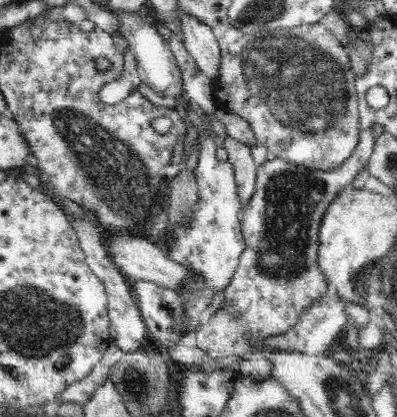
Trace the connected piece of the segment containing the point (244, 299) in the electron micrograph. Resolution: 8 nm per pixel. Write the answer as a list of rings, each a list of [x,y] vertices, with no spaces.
[[[371,128],[360,134],[355,152],[335,170],[325,171],[297,166],[281,158],[274,158],[258,165],[256,187],[250,196],[247,210],[243,212],[242,236],[246,248],[241,253],[232,282],[224,290],[224,307],[213,313],[207,323],[196,330],[197,347],[206,353],[208,360],[237,355],[243,357],[252,350],[254,339],[283,336],[299,321],[302,312],[317,299],[329,292],[328,281],[317,262],[320,248],[319,232],[322,221],[335,196],[352,184],[355,177],[367,167],[374,151],[376,135]]]

